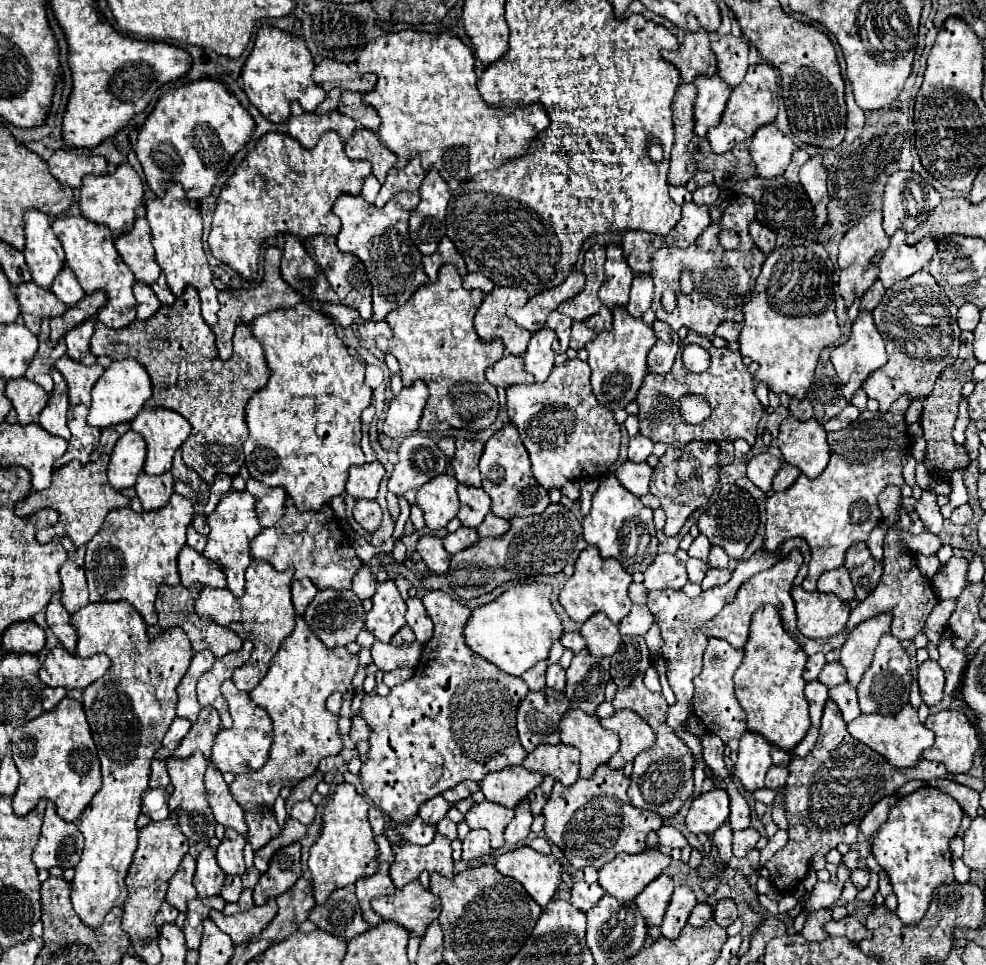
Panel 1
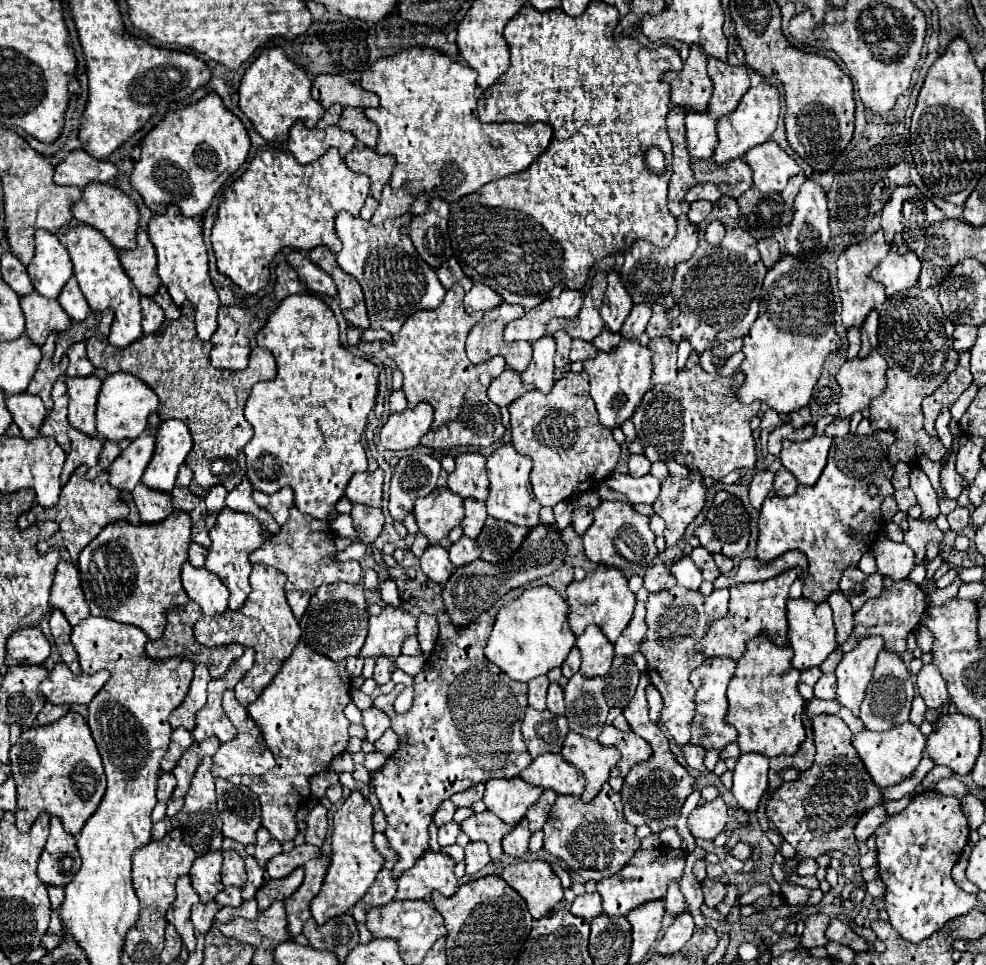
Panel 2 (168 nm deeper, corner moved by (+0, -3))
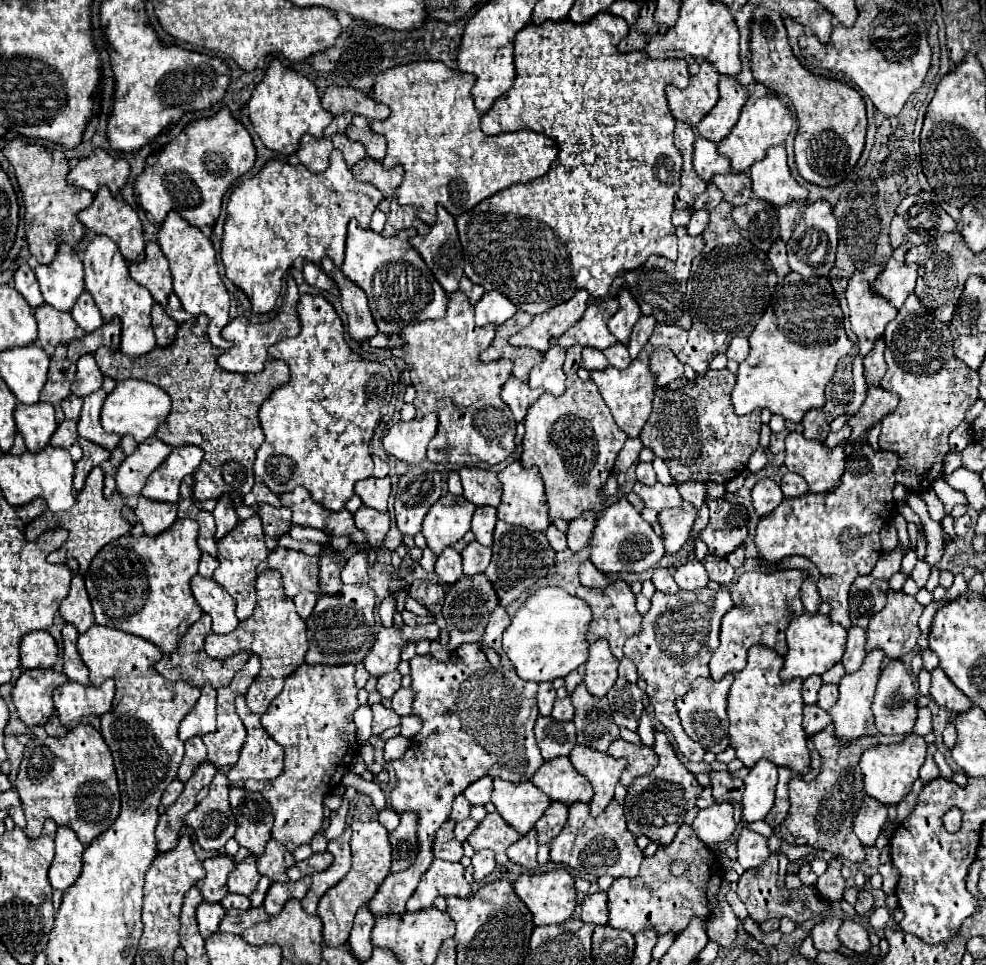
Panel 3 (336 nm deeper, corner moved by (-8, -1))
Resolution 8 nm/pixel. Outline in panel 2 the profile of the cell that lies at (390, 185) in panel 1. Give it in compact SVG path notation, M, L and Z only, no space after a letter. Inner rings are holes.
M385 185L383 187L383 197L379 201L379 207L377 207L371 223L379 225L385 219L395 219L395 217L405 215L405 213L411 213L411 215L419 217L419 215L425 215L425 211L427 211L427 201L423 197L413 199L407 189L399 189L397 193L393 193L391 187Z

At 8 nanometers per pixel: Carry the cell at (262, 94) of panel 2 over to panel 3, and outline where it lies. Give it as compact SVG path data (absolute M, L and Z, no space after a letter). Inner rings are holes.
M273 59L271 65L267 67L263 81L255 87L255 93L247 103L247 109L249 109L249 119L255 127L255 133L261 137L261 141L269 149L285 155L291 155L297 151L299 139L303 133L321 137L323 129L333 119L329 111L323 111L317 87L307 77L285 67L279 59Z

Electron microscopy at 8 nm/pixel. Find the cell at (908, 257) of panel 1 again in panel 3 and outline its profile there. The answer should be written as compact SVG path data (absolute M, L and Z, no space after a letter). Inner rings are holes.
M891 259L885 269L879 273L879 277L871 283L871 289L879 295L883 295L885 299L891 301L891 305L895 305L897 309L905 303L907 295L913 293L915 289L915 281L917 281L917 263L905 265L901 261Z

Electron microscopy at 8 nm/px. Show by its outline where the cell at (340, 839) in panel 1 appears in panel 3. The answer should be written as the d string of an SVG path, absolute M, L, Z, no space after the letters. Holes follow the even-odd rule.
M357 795L355 815L351 821L351 831L353 831L353 835L351 835L351 853L353 853L351 871L321 897L319 909L317 909L317 915L323 921L323 939L331 947L337 947L349 939L349 931L353 927L357 909L377 893L379 885L389 875L389 865L391 865L389 833L377 821L377 815L379 815L379 811L371 803L371 799L367 795Z

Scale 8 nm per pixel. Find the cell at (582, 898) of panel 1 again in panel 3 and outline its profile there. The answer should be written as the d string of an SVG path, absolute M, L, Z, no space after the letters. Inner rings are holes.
M605 891L593 893L593 895L585 895L583 903L581 903L581 921L589 921L589 923L597 923L597 925L605 925L607 923L607 895Z

